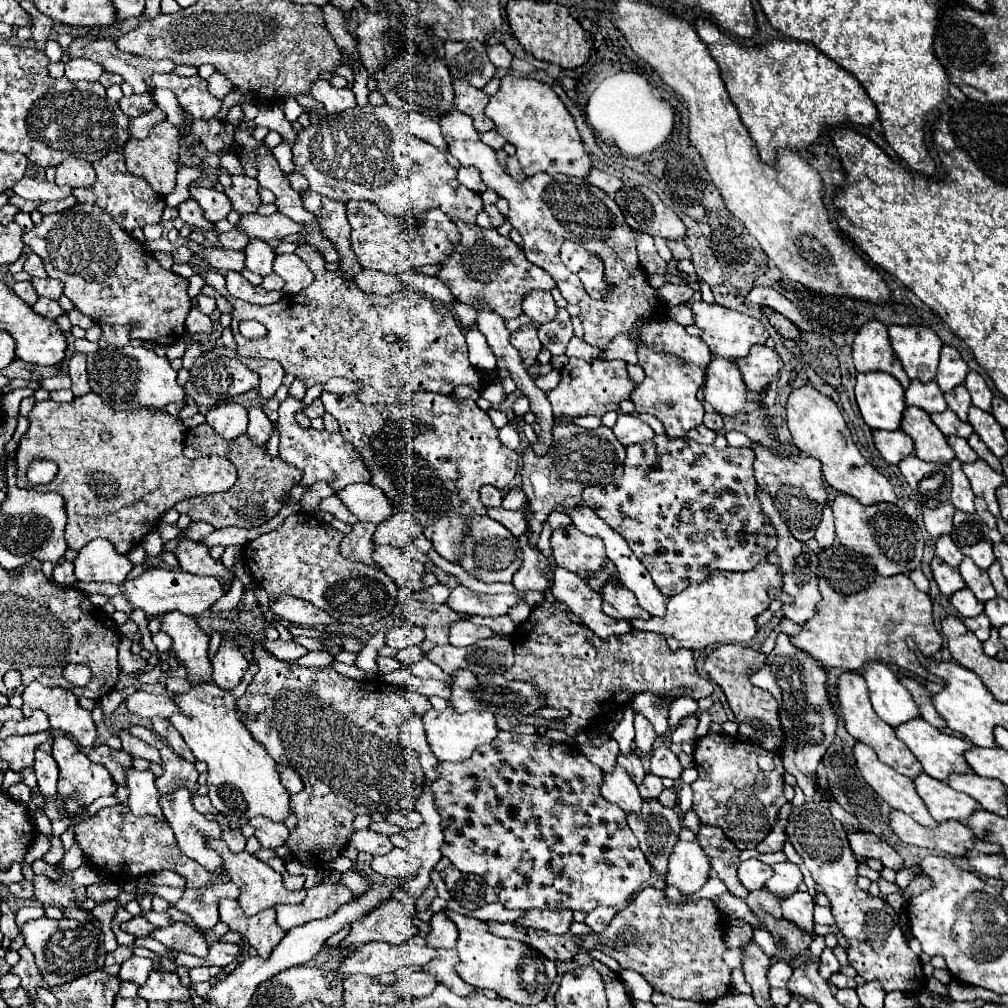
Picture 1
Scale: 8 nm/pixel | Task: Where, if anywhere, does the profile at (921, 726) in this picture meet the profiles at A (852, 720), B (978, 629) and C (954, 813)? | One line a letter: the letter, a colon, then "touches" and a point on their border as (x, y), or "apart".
A: touches (909, 749)
B: apart
C: touches (934, 777)

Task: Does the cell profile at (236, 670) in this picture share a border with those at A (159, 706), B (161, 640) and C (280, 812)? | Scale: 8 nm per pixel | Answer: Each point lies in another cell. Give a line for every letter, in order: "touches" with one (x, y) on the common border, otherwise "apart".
A: apart
B: apart
C: touches (233, 687)

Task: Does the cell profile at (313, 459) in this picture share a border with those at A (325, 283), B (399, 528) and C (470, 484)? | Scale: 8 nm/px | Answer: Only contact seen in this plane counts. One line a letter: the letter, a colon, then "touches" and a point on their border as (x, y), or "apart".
A: apart
B: apart
C: touches (358, 453)

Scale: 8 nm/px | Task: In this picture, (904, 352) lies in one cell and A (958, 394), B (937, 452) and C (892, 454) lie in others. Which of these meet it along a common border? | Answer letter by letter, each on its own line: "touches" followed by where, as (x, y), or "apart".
A: apart
B: apart
C: apart

